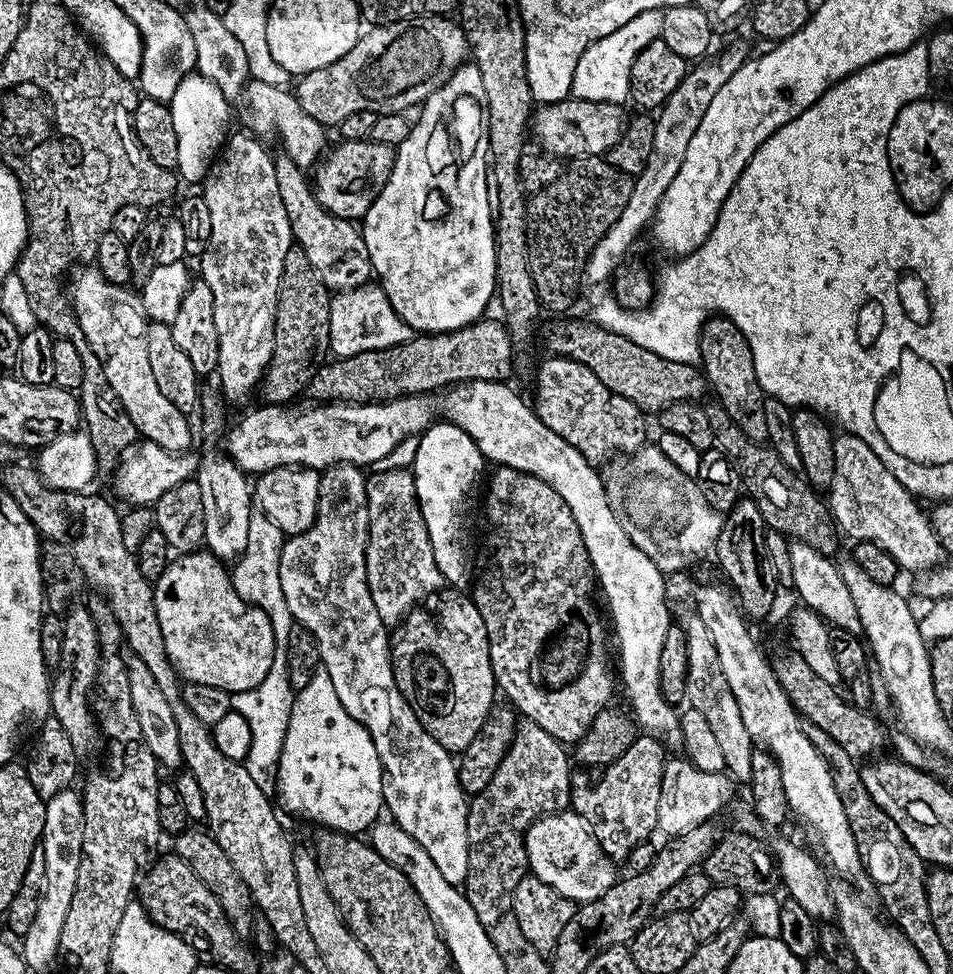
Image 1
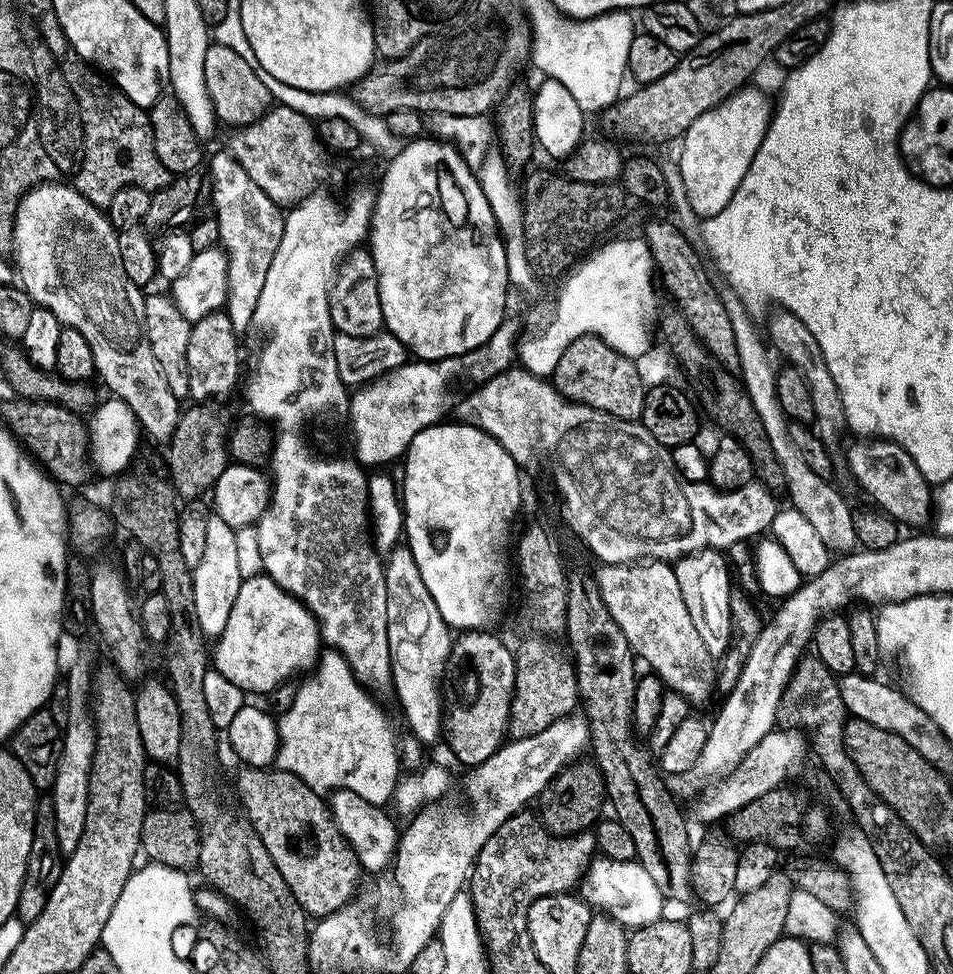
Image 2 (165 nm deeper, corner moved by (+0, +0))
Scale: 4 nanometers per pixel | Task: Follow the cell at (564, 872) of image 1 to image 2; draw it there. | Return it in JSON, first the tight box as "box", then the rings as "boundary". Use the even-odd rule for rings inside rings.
{"box":[578,855,666,930],"boundary":[[[597,855],[592,863],[584,869],[582,879],[578,885],[578,892],[582,899],[593,909],[604,914],[611,914],[617,917],[625,929],[635,930],[645,928],[654,922],[658,922],[664,915],[664,904],[666,897],[662,890],[658,890],[658,885],[654,883],[654,878],[646,874],[646,870],[635,859],[630,861],[612,861],[604,855]]]}

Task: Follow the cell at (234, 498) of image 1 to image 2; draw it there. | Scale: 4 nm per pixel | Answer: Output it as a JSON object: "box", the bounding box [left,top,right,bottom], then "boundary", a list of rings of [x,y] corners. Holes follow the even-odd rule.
{"box":[192,514,240,638],"boundary":[[[215,514],[209,515],[206,522],[206,547],[202,554],[202,562],[192,570],[194,586],[194,610],[198,614],[198,626],[202,626],[205,637],[218,638],[222,630],[226,630],[226,622],[230,622],[230,610],[234,610],[234,602],[238,598],[240,581],[238,570],[237,529]]]}

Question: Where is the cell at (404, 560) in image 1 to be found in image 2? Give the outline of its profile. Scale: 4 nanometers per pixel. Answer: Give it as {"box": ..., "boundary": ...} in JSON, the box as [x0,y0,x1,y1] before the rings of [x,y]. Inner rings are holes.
{"box":[384,546,454,746],"boundary":[[[397,546],[387,553],[384,581],[386,638],[390,642],[392,663],[390,688],[396,691],[396,700],[404,711],[411,735],[421,744],[431,746],[439,736],[441,739],[444,732],[446,700],[442,695],[442,685],[450,664],[454,636],[442,614],[438,614],[434,598],[430,598],[430,590],[426,590],[426,582],[422,582],[418,562],[414,562],[414,554],[407,546]]]}

